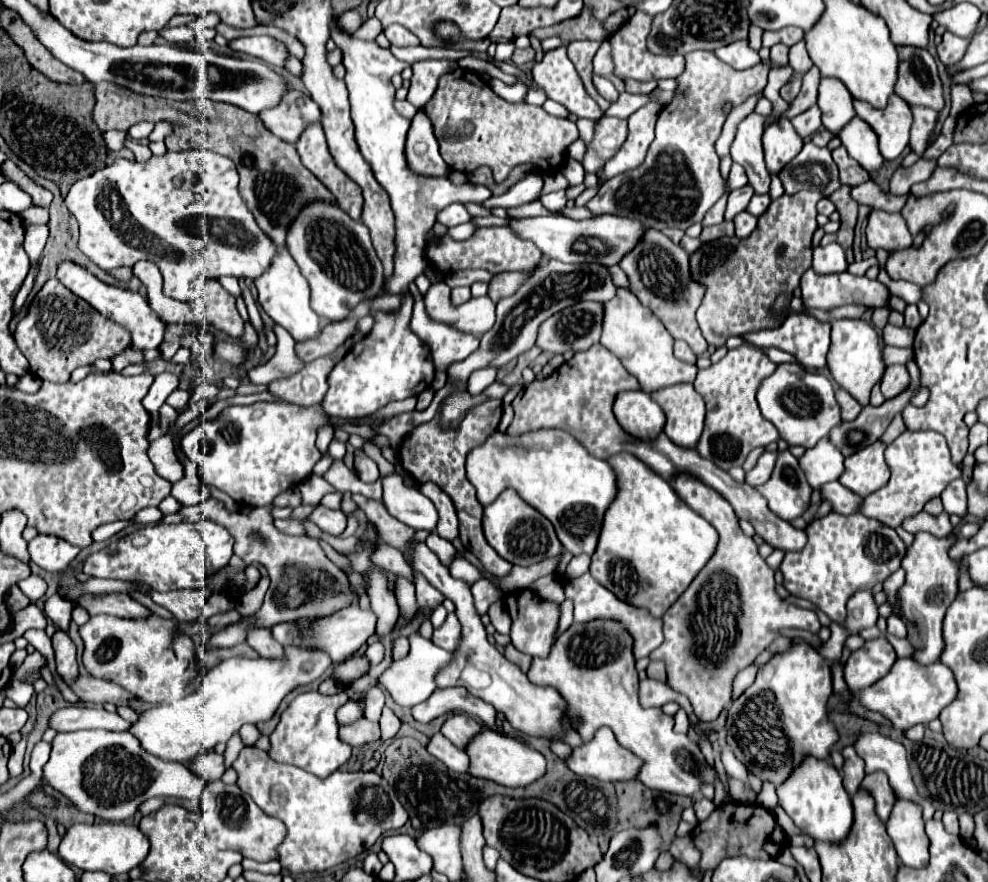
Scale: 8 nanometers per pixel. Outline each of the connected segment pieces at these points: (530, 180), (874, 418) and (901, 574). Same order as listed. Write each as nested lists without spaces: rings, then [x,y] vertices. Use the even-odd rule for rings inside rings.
[[[527,174],[517,184],[513,184],[505,194],[491,196],[481,206],[489,210],[491,208],[517,208],[533,200],[539,200],[541,190],[543,190],[543,178],[539,174]]]
[[[911,360],[906,364],[906,368],[911,376],[911,384],[907,390],[903,390],[899,396],[891,400],[885,400],[881,406],[871,406],[871,404],[865,406],[855,420],[843,422],[839,424],[839,428],[831,430],[829,438],[835,446],[839,446],[843,456],[851,456],[853,452],[859,452],[869,444],[881,440],[891,420],[897,414],[901,414],[903,408],[917,394],[917,390],[921,388],[921,374],[918,366],[914,360]]]
[[[899,568],[897,572],[893,572],[887,580],[885,580],[885,584],[883,584],[883,590],[887,592],[887,602],[891,602],[893,604],[893,612],[895,614],[899,614],[899,610],[897,610],[897,604],[895,604],[895,592],[899,590],[899,586],[903,584],[903,580],[905,580],[905,570],[903,568]]]

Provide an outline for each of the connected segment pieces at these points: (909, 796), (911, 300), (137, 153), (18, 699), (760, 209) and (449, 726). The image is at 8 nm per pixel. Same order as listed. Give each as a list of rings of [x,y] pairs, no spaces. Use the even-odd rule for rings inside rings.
[[[879,732],[875,734],[861,734],[855,750],[859,756],[865,760],[865,772],[885,772],[889,778],[889,784],[899,800],[909,800],[915,802],[923,808],[923,820],[931,820],[935,814],[935,806],[923,798],[913,782],[909,762],[907,762],[907,752],[901,742],[895,742],[887,736],[881,736]]]
[[[883,280],[885,284],[887,284],[887,288],[889,288],[889,292],[891,294],[895,294],[895,296],[899,296],[899,298],[903,298],[907,304],[917,304],[919,300],[921,300],[921,296],[923,296],[923,288],[921,286],[917,286],[917,284],[913,284],[913,282],[903,282],[903,280]]]
[[[128,138],[125,140],[125,146],[130,148],[138,162],[147,161],[152,156],[152,152],[149,150],[148,146],[136,144]]]
[[[11,680],[5,688],[6,696],[20,708],[25,708],[34,693],[33,685]]]
[[[755,194],[753,200],[751,200],[751,204],[747,206],[747,212],[759,216],[759,214],[763,214],[767,210],[769,204],[771,204],[771,196],[769,194]]]
[[[465,714],[451,716],[441,728],[441,734],[449,738],[459,750],[465,750],[469,742],[481,732],[483,732],[483,726],[475,718],[467,718]]]

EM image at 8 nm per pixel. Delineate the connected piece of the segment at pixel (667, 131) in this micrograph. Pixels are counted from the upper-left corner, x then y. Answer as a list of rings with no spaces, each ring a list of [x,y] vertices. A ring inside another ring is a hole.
[[[695,50],[685,54],[685,62],[687,62],[685,74],[677,78],[679,86],[685,86],[685,94],[673,98],[673,102],[661,110],[655,126],[655,140],[647,152],[645,162],[629,172],[623,172],[603,182],[597,196],[591,200],[591,204],[587,204],[587,208],[591,208],[595,214],[615,214],[615,216],[635,218],[641,224],[655,230],[665,230],[665,228],[687,230],[691,224],[701,222],[707,210],[725,194],[723,178],[705,176],[705,172],[709,174],[719,172],[719,156],[715,154],[715,140],[719,138],[721,126],[725,122],[725,116],[721,114],[721,104],[731,102],[733,106],[737,106],[737,100],[743,100],[741,94],[737,96],[737,90],[747,90],[747,70],[741,72],[733,70],[729,64],[721,62],[715,56],[715,52],[709,50]],[[673,186],[679,186],[679,196],[673,196],[677,194],[673,192]]]

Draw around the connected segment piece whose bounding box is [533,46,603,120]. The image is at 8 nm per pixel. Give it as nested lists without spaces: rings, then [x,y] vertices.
[[[565,46],[543,54],[541,62],[533,66],[533,80],[545,90],[547,98],[563,104],[579,118],[597,120],[603,116],[595,100],[587,96],[573,62],[567,58]]]

